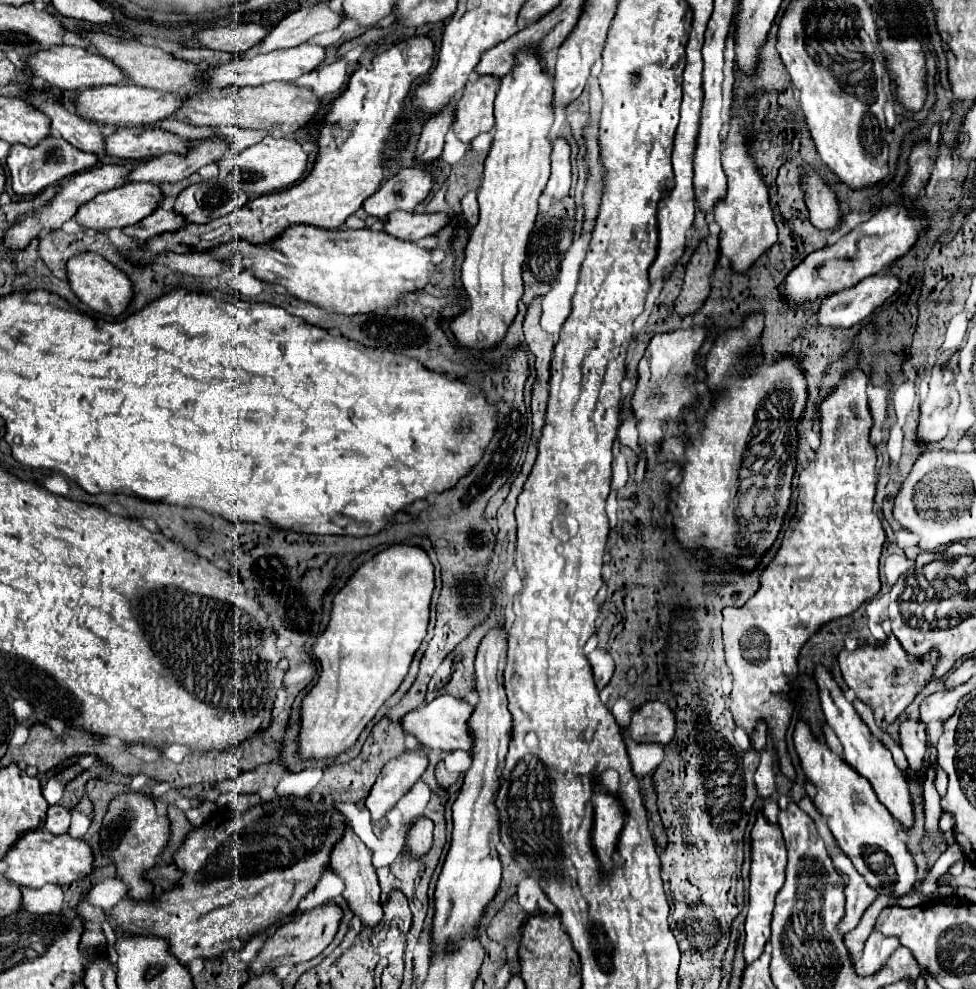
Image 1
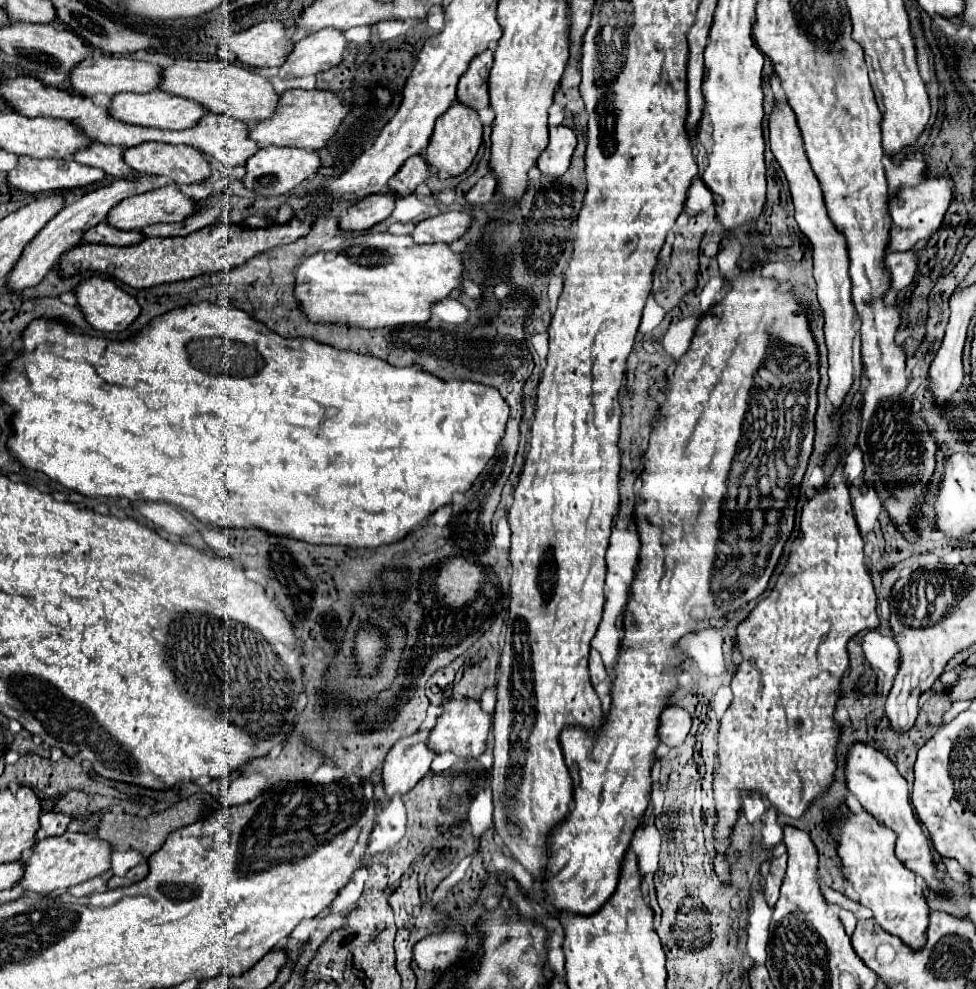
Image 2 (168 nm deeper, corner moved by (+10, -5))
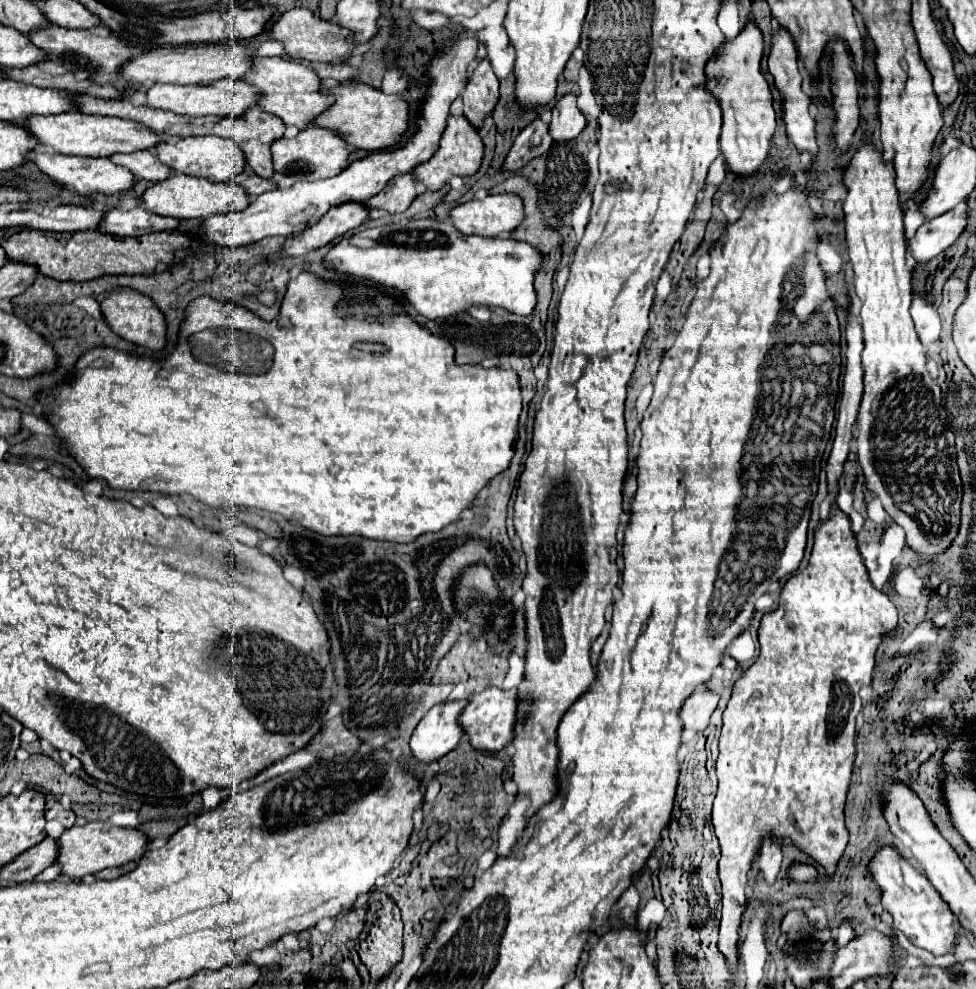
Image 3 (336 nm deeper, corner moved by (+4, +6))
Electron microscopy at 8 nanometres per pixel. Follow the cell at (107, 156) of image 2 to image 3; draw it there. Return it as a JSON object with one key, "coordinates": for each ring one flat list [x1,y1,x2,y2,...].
{"coordinates":[[139,150,135,154,115,154,111,156,115,164,129,168,137,180,149,182,163,182,171,176,171,168,159,162,155,150]]}

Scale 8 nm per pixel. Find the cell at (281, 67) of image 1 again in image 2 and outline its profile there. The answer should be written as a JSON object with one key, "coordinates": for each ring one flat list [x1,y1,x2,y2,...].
{"coordinates":[[321,29,293,45,293,51,287,55,287,61,277,69,281,79,293,77,307,77,317,75,335,67,341,61,343,51,347,49,347,41,341,31,335,29]]}

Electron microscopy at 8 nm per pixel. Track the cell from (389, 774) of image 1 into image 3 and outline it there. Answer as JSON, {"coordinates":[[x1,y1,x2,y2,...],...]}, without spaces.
{"coordinates":[[469,698,463,700,445,700,435,704,423,720,417,724,411,736,411,752,419,762,433,762,457,748,463,738,459,724,461,710,469,704]]}

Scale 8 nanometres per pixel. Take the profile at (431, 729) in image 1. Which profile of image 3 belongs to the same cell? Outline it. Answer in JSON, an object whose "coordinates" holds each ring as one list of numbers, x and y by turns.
{"coordinates":[[489,686,481,694,473,694,471,702,461,714,461,726,471,736,471,744,477,750,485,752,499,752,513,740,515,720,517,720,517,688,501,690]]}

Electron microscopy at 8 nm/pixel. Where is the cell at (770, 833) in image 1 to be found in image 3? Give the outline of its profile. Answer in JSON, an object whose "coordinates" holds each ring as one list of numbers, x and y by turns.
{"coordinates":[[793,864,789,874,797,882,815,882,817,880,817,870,815,870,815,866,809,866,809,864]]}

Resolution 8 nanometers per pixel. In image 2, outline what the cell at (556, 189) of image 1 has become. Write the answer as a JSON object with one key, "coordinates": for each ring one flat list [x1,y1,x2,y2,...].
{"coordinates":[[567,125,549,127,549,145,537,161,541,175,559,179,567,169,577,145,577,133]]}

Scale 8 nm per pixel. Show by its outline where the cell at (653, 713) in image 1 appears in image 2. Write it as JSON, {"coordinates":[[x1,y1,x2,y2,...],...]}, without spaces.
{"coordinates":[[667,705,659,717,657,737,661,743,675,747,685,741,689,729,691,729,691,715,677,705]]}

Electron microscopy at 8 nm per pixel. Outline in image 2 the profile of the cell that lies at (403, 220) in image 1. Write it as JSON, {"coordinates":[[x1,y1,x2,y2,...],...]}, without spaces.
{"coordinates":[[449,211,449,213,439,213,437,217,423,219,413,225,413,231,409,233,415,243,451,243,457,241,463,231,467,229,471,217,461,211]]}

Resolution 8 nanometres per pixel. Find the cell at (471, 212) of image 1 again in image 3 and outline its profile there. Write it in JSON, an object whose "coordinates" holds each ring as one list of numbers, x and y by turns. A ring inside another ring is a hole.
{"coordinates":[[535,118,515,140,509,156,503,162,503,170,519,170,529,160,545,154,553,138,549,134,549,124,541,118],[523,156,523,158,521,158]]}

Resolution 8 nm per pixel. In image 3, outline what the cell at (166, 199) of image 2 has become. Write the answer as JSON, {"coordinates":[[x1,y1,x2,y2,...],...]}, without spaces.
{"coordinates":[[173,174,165,182,157,182,155,186,151,186,143,196,143,204,151,212,183,220,183,218,207,218,213,214,241,212,249,206,249,196,247,196,247,190,235,182,215,184,187,174]]}

